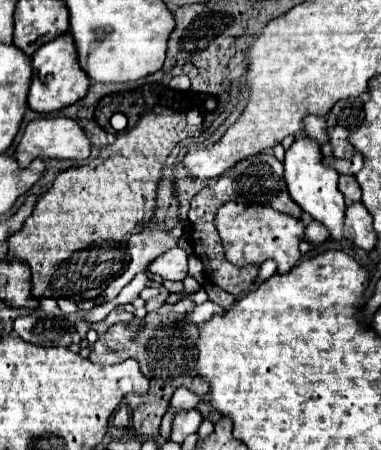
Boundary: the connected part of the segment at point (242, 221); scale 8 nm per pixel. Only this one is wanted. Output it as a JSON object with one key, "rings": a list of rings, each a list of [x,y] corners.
{"rings":[[[227,202],[217,212],[217,230],[223,240],[225,256],[231,260],[231,264],[239,264],[239,266],[261,264],[267,258],[273,258],[277,262],[279,274],[285,274],[299,260],[297,246],[303,238],[305,226],[301,220],[295,220],[287,214],[279,214],[277,210],[271,208],[249,208],[239,202]]]}

